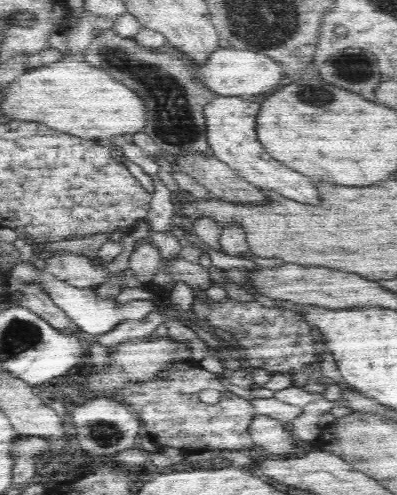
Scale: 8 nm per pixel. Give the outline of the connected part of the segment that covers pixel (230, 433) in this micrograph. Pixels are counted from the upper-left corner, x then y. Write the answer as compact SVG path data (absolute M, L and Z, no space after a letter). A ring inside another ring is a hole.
M193 360L183 363L179 361L165 371L159 371L159 375L151 381L129 383L127 387L123 387L121 395L123 403L131 405L139 413L145 431L159 445L173 445L175 449L187 449L187 453L203 453L203 449L250 450L255 445L249 431L250 423L257 410L249 400L229 392L219 380L219 377L201 368ZM209 388L216 389L223 395L217 405L205 405L197 397L197 393Z

